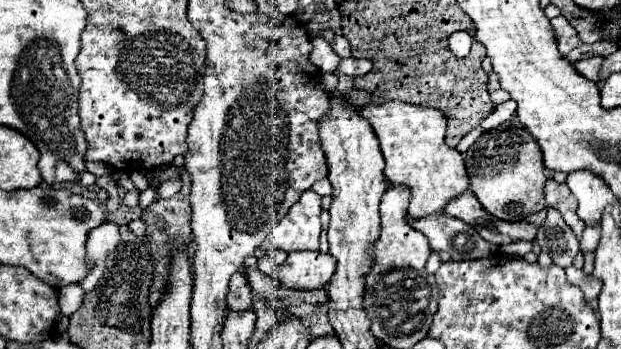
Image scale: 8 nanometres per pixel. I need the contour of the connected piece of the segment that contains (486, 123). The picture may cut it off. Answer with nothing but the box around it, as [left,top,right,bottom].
[480,99,516,129]

